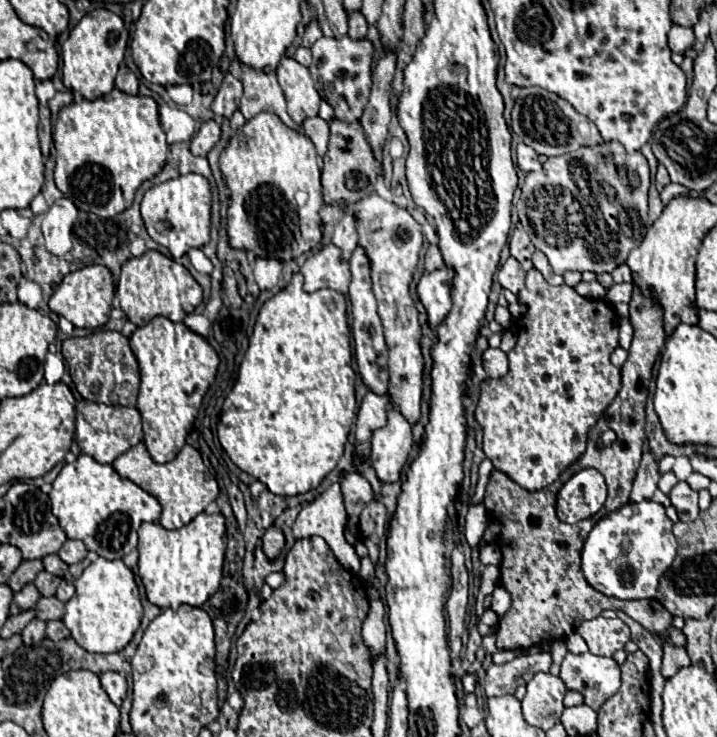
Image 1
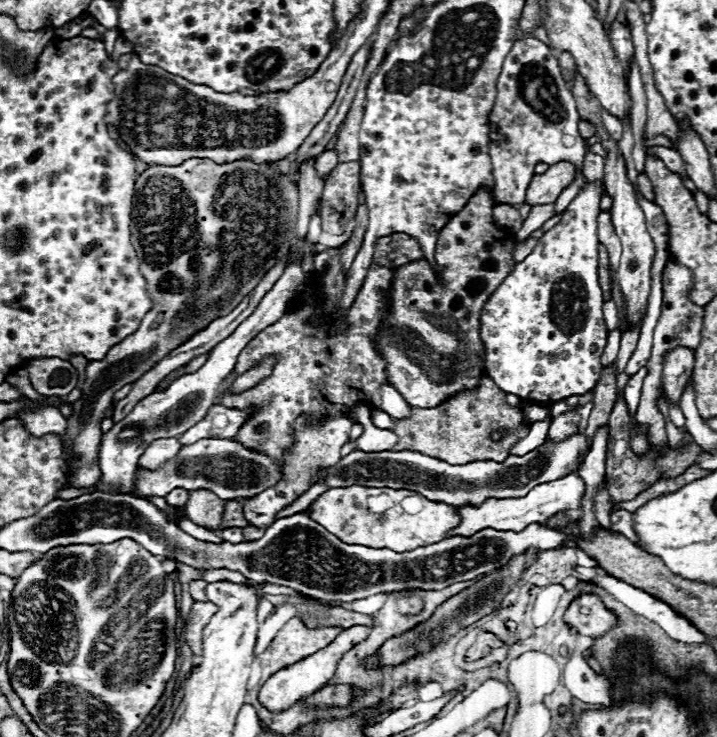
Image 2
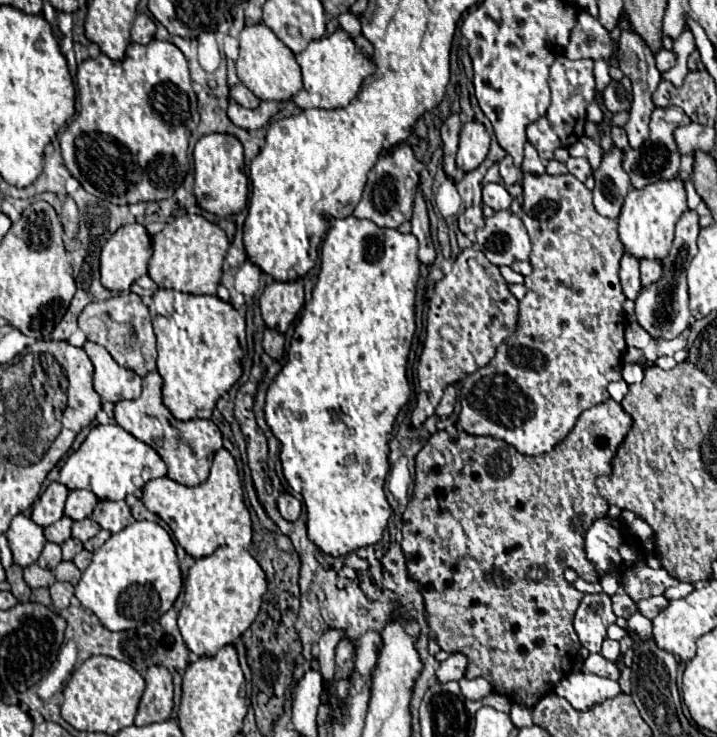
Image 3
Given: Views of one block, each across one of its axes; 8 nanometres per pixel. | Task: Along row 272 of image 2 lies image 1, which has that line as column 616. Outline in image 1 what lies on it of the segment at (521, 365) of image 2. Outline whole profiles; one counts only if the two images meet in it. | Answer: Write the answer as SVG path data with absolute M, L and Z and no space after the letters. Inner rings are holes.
M654 500L628 502L620 510L610 512L596 522L584 540L582 572L586 582L610 598L654 598L658 582L670 568L678 550L672 526L674 522L666 516L666 508Z

